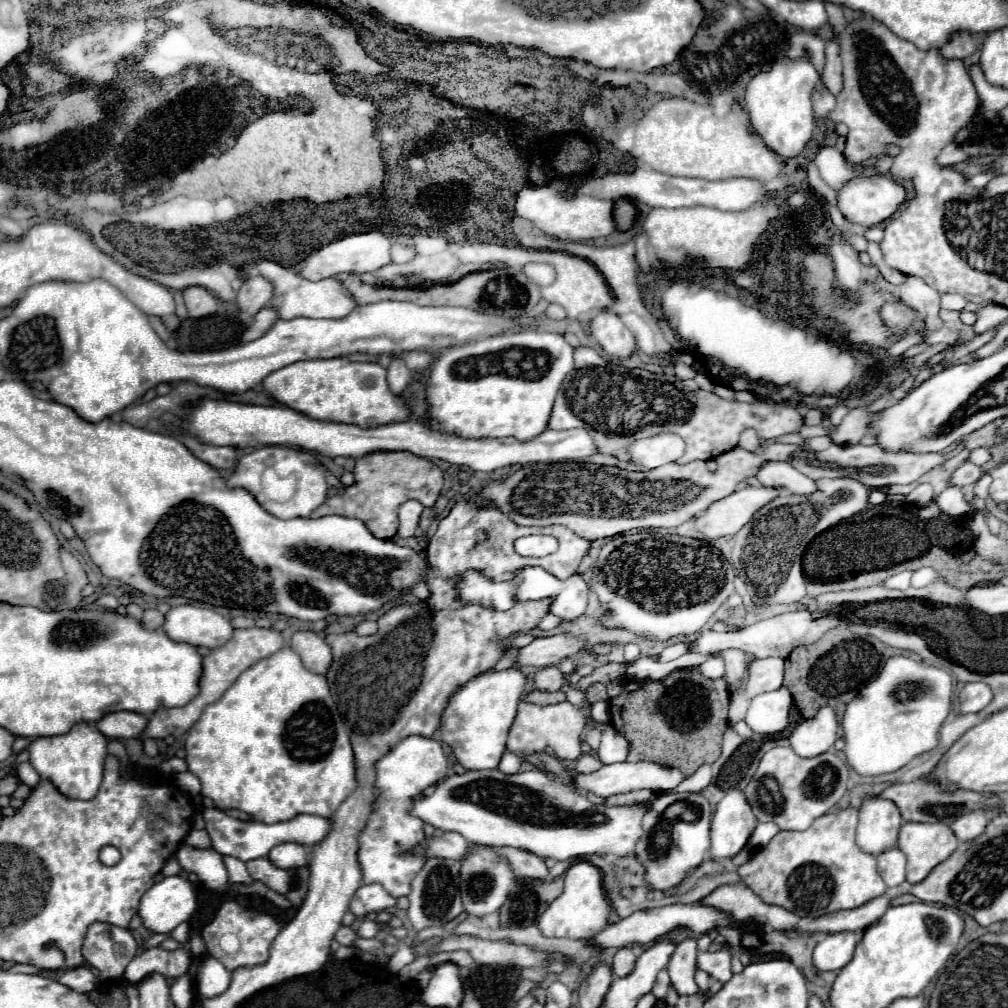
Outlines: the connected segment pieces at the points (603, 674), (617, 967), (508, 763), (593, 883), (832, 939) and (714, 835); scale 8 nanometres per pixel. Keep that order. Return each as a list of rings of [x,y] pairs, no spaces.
[[[608,663],[596,668],[591,675],[582,677],[580,683],[576,683],[574,687],[580,689],[580,691],[586,691],[592,683],[600,682],[607,685],[618,676],[624,674],[625,671],[626,667],[623,664]]]
[[[622,947],[618,949],[618,953],[614,955],[614,963],[612,963],[612,971],[616,977],[626,977],[632,973],[636,965],[636,955],[632,953],[630,947]]]
[[[506,751],[506,753],[502,755],[502,761],[500,761],[498,769],[504,771],[504,773],[518,773],[520,765],[522,765],[522,759],[516,757],[514,753],[508,753],[508,751]]]
[[[576,861],[564,877],[564,891],[538,917],[538,927],[544,937],[588,939],[608,927],[610,901],[602,887],[602,871],[588,861]]]
[[[852,931],[824,935],[814,949],[814,967],[818,971],[838,971],[846,967],[852,961],[856,943],[858,937]]]
[[[728,789],[724,799],[716,805],[712,817],[712,833],[710,833],[710,857],[712,859],[732,859],[738,855],[750,833],[756,827],[756,817],[752,815],[752,807],[744,799],[744,791]]]

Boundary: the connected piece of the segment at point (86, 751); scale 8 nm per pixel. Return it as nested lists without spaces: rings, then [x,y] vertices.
[[[80,723],[68,733],[56,737],[38,737],[30,743],[30,763],[42,779],[48,779],[68,799],[92,799],[98,793],[104,775],[104,761],[108,757],[106,737],[94,725]]]

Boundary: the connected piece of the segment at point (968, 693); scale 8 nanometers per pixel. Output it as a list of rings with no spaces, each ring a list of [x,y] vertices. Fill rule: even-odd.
[[[968,683],[958,697],[962,713],[978,713],[992,701],[992,689],[986,683]]]

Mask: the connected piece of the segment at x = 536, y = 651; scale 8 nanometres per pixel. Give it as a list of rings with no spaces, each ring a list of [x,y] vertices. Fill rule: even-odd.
[[[558,633],[544,639],[534,639],[530,645],[520,649],[518,665],[534,665],[534,667],[558,665],[562,659],[572,657],[582,647],[584,641],[570,633]]]

